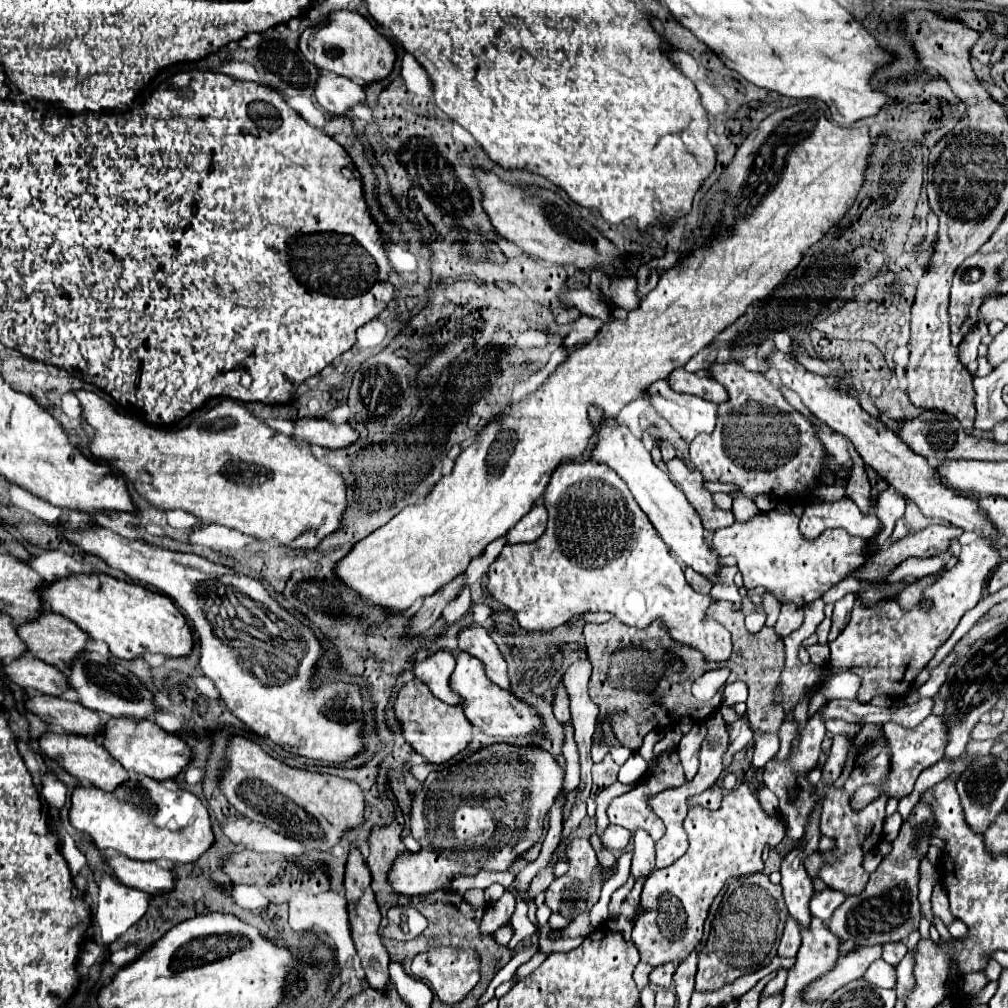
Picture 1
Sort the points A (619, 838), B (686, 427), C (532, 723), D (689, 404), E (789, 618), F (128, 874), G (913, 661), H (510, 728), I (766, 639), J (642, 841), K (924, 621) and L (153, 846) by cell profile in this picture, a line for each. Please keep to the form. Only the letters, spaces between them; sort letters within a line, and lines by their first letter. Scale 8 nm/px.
A
B D
C H
E
F
G K
I
J
L

